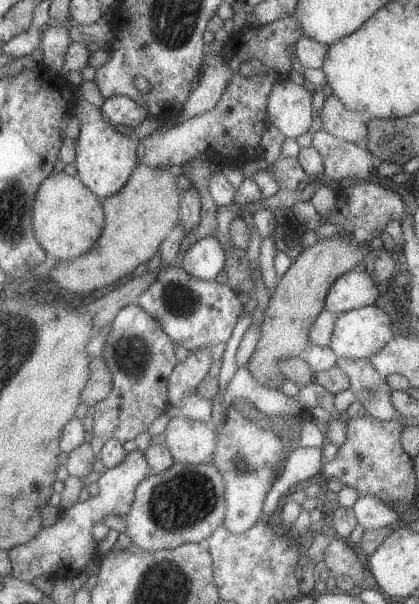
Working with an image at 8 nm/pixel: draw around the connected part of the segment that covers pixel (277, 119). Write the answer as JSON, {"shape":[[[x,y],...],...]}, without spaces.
{"shape":[[[288,78],[280,79],[272,85],[267,98],[267,122],[275,126],[285,137],[295,139],[310,128],[315,116],[314,108],[310,103],[311,93],[302,85],[298,85]]]}

